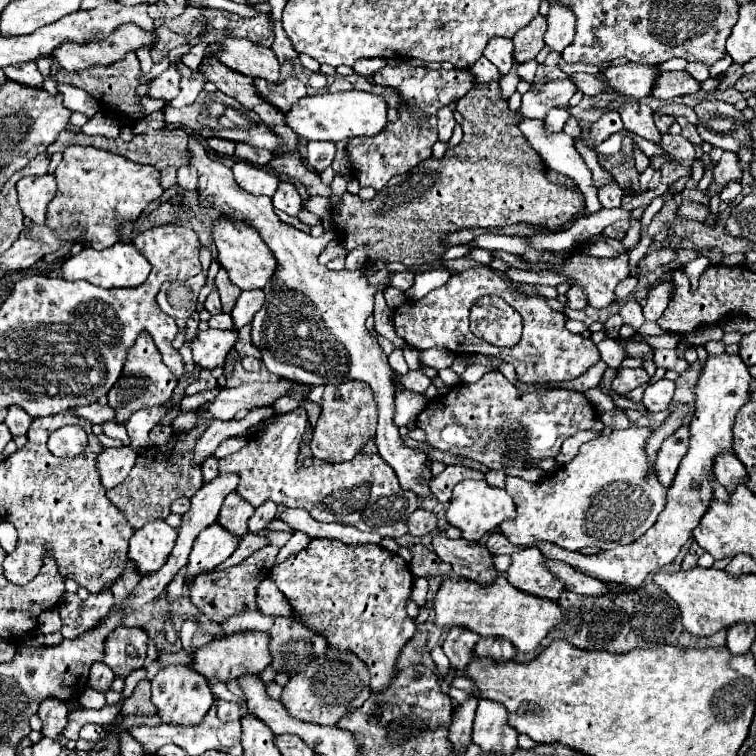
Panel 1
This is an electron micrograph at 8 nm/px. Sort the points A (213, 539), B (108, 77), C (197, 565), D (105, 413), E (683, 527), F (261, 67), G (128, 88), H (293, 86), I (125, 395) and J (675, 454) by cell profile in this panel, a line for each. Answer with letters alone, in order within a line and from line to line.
A C
B G
D
E
F
H
I
J

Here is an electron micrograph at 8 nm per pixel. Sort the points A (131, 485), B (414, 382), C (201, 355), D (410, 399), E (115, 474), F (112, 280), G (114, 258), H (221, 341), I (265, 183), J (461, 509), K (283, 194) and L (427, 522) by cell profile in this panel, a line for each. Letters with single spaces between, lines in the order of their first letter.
A
B
C H
D
E
F G
I
J
K
L

